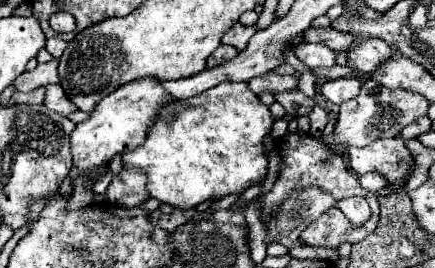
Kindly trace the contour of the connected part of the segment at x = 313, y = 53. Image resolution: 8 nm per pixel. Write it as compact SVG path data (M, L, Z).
M303 43L295 55L309 67L309 69L329 69L329 67L335 67L335 59L337 59L337 53L333 53L329 47L323 47L323 45L317 45L317 43Z

